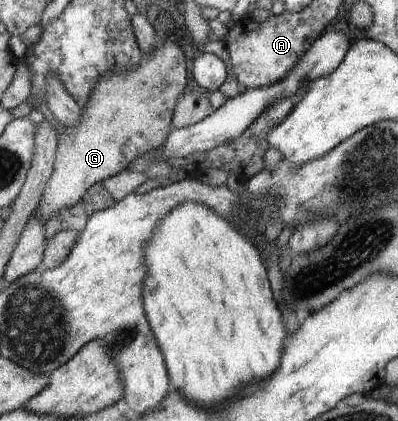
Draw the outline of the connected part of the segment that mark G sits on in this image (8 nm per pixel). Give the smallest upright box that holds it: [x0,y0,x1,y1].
[36,41,187,223]

